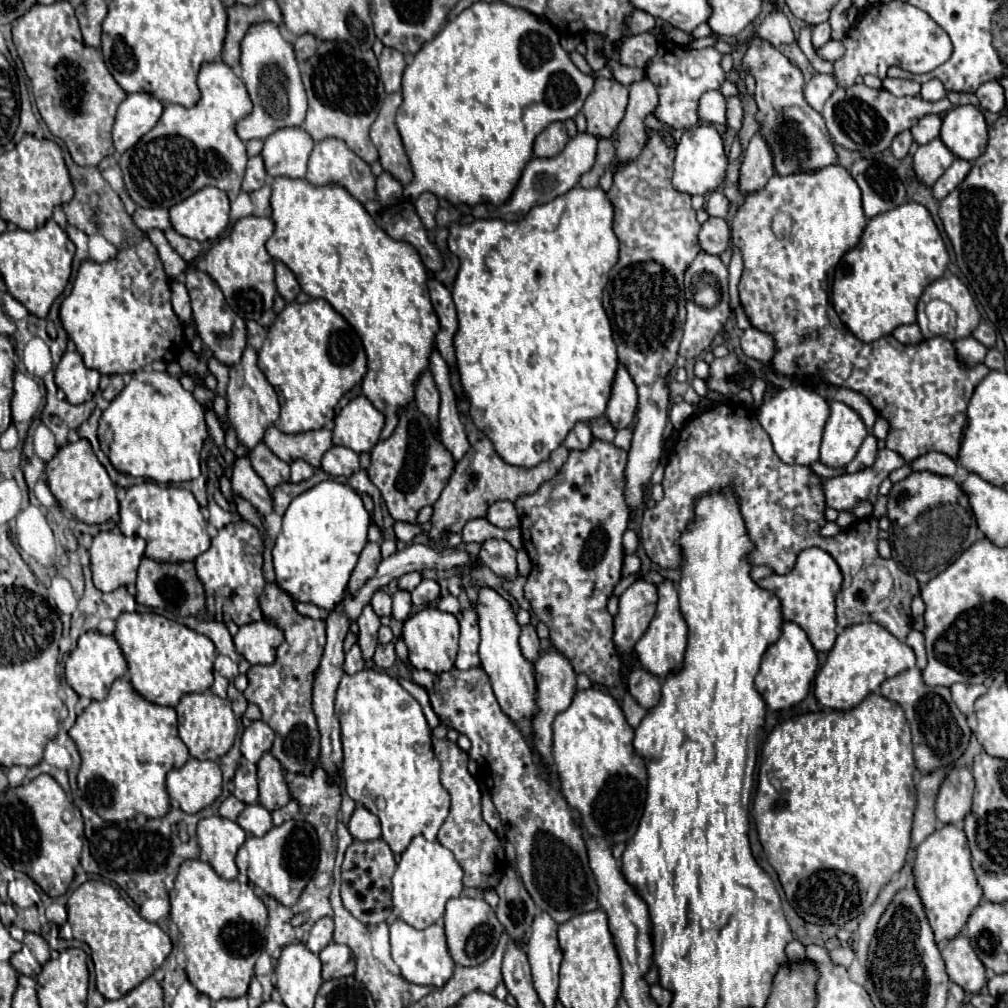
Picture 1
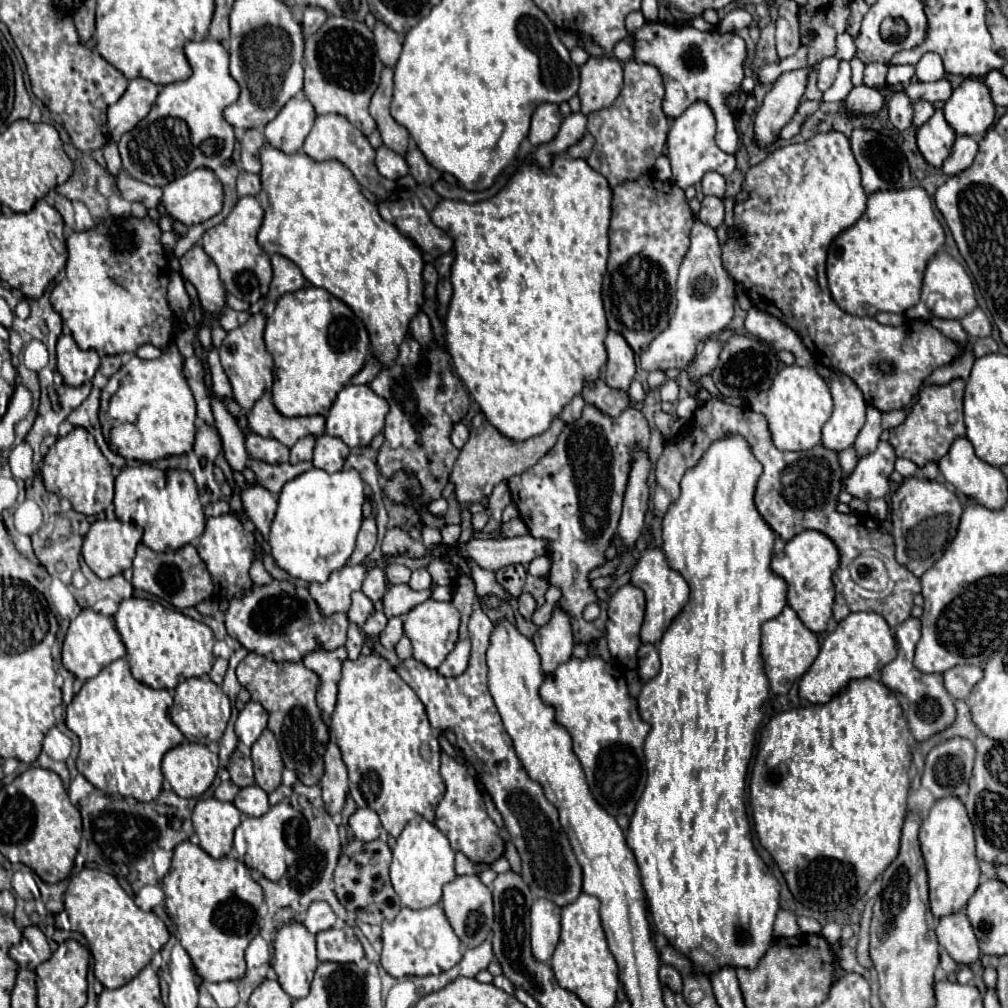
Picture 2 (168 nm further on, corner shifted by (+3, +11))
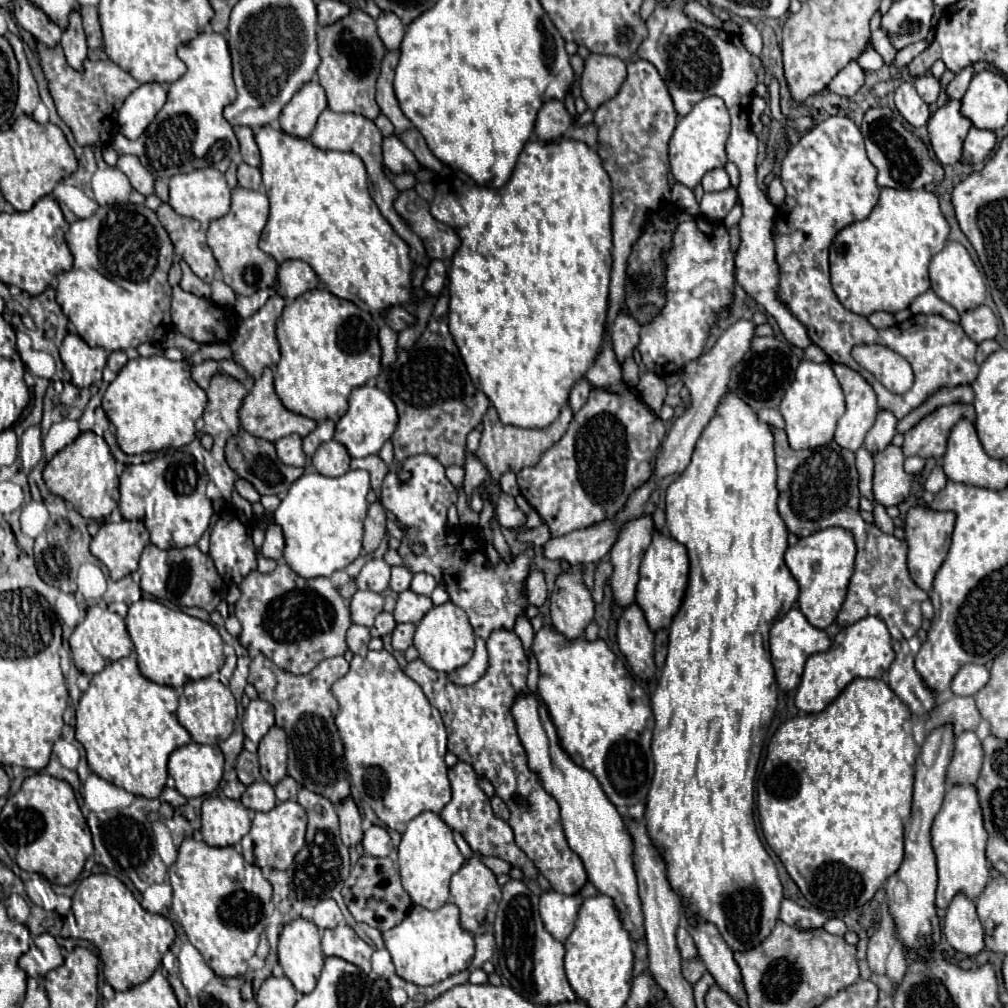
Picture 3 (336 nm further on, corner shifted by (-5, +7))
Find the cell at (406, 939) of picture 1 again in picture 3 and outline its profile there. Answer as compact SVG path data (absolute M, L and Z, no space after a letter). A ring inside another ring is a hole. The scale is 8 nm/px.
M445 903L437 911L419 905L411 907L397 927L383 931L383 939L387 951L393 955L397 975L415 985L435 985L449 975L469 969L475 953L473 937L459 925L459 909L453 903Z

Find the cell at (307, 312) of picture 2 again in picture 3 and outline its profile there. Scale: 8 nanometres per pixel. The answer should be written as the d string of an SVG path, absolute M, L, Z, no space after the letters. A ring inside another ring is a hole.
M325 289L307 291L287 303L277 321L281 359L275 369L275 391L281 403L317 423L337 421L347 411L351 389L379 375L381 347L377 331L379 327L371 313Z

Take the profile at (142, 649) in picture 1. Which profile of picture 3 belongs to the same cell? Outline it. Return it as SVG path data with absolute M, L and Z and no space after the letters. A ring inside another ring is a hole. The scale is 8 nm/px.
M139 599L133 603L125 617L125 625L135 645L141 673L157 685L179 689L187 681L219 675L219 669L225 663L223 639L211 623L169 609L153 599Z

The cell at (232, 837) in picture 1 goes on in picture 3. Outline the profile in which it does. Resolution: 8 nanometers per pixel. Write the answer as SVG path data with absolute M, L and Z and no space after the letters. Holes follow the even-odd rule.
M207 797L201 807L201 835L211 847L233 847L251 829L251 811L241 801Z

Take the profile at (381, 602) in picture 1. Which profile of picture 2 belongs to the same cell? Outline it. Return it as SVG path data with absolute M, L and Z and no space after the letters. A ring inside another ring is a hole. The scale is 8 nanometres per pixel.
M375 563L367 565L367 575L363 579L361 591L371 601L379 601L385 595L385 571L379 565L375 565Z

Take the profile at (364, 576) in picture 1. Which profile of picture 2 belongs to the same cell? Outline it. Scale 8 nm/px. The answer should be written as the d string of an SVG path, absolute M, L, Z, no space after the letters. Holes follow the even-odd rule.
M367 517L367 519L363 519L361 531L357 535L357 547L355 547L349 563L363 563L365 557L373 551L375 543L377 543L377 525L375 525L373 517Z

